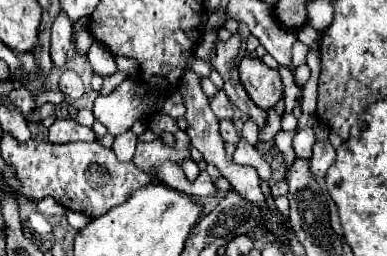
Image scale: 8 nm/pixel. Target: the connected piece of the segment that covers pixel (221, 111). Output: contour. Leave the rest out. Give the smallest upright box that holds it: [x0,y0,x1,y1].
[209,89,233,119]

